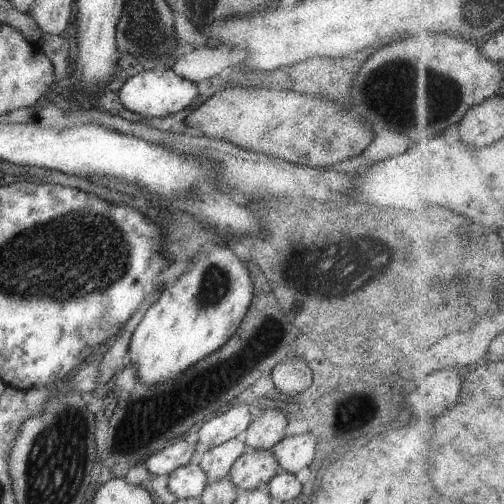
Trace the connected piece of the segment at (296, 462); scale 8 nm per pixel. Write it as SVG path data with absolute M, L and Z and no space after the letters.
M312 434L283 437L272 446L279 470L294 474L315 461L320 439Z

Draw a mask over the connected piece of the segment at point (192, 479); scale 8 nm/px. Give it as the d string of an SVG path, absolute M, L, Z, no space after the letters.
M191 460L187 464L171 470L165 479L169 492L181 500L184 498L197 499L209 482L200 465L195 465Z

